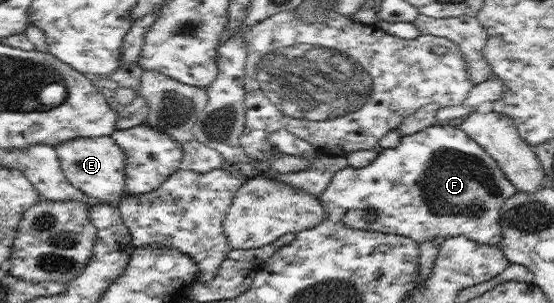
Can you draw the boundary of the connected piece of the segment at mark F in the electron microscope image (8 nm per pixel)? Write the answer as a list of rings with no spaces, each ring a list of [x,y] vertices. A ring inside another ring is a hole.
[[[429,125],[422,131],[400,138],[398,147],[383,149],[373,163],[359,169],[348,165],[346,169],[334,173],[327,189],[319,197],[324,207],[345,208],[342,221],[353,229],[402,235],[418,244],[465,236],[479,244],[499,245],[502,238],[501,206],[518,192],[499,164],[458,125]],[[369,213],[373,213],[376,220],[366,223],[364,217]]]

